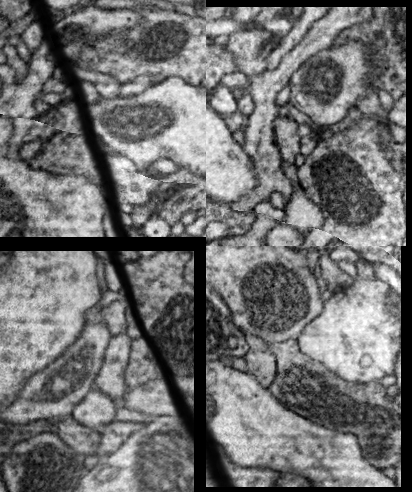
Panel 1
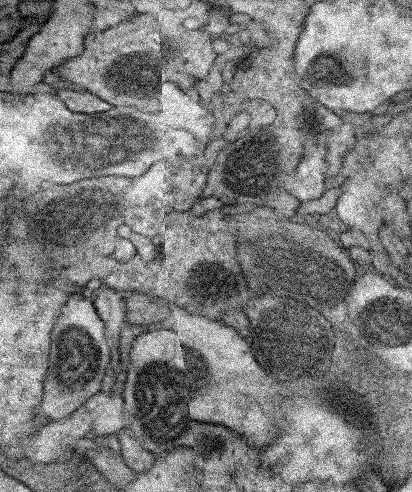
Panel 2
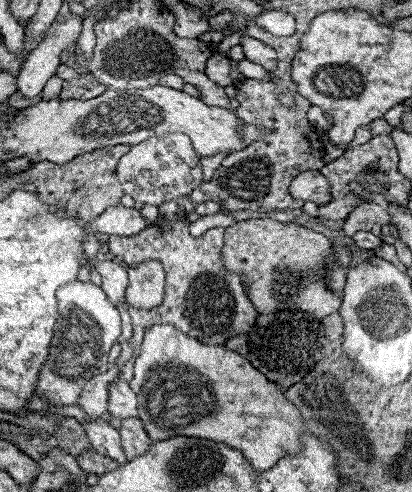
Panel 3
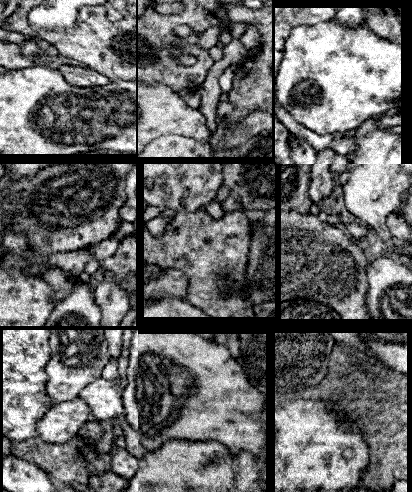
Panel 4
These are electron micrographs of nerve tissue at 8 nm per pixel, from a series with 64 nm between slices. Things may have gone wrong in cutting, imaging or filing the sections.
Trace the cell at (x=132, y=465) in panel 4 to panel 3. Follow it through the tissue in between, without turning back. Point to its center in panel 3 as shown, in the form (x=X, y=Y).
(x=102, y=435)

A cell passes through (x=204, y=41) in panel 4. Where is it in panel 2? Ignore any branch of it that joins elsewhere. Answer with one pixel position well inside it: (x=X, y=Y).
(x=218, y=22)

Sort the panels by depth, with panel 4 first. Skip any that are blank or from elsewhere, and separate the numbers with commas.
4, 2, 3, 1

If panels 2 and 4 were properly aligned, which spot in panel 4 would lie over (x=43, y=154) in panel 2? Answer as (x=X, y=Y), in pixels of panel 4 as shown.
(x=42, y=126)

